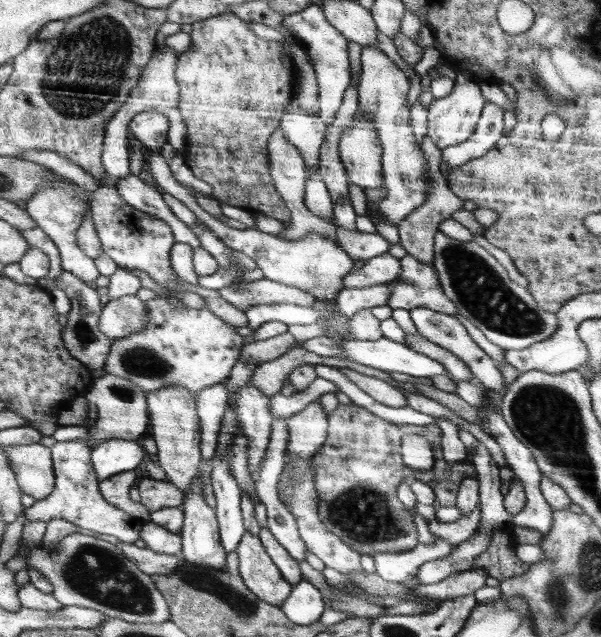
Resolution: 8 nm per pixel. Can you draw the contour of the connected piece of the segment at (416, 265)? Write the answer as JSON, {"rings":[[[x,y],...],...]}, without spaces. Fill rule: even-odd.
{"rings":[[[411,254],[399,261],[400,276],[389,282],[391,293],[387,304],[390,307],[412,310],[425,306],[436,312],[457,316],[457,306],[444,294],[434,264],[422,264]]]}

